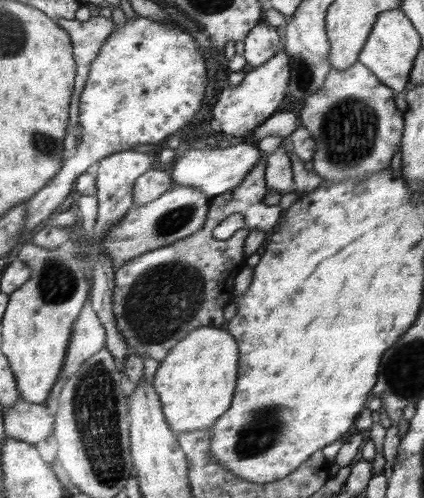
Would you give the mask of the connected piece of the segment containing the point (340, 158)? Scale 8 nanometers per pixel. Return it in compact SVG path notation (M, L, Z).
M361 62L345 70L331 69L323 85L315 94L305 99L305 105L299 112L300 126L307 128L315 142L313 153L313 171L326 182L343 182L343 180L365 180L385 168L390 168L391 158L400 149L404 136L404 112L397 109L395 90L388 88L380 77Z

